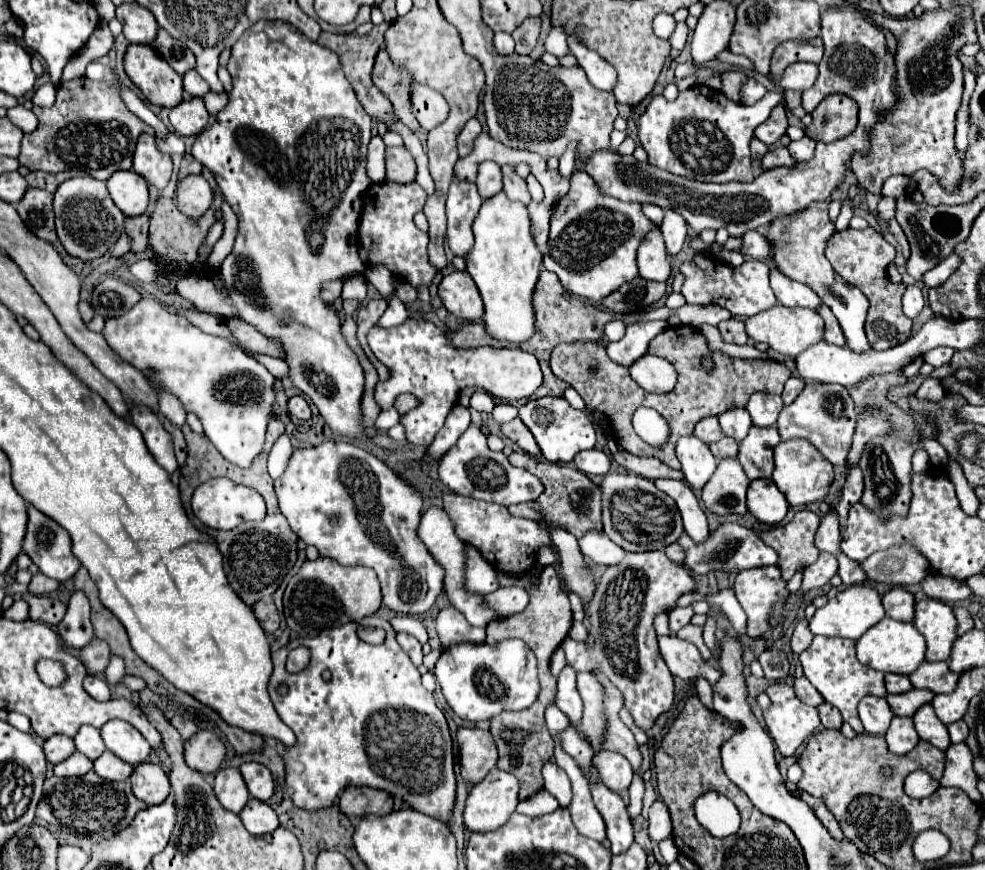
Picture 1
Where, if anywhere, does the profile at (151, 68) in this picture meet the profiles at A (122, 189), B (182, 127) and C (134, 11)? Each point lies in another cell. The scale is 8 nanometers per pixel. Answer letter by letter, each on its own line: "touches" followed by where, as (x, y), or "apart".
A: apart
B: touches (177, 103)
C: touches (141, 43)

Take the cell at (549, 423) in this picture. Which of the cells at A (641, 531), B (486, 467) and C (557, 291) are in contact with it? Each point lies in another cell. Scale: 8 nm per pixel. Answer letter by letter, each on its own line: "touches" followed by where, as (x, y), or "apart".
A: apart
B: apart
C: touches (547, 395)

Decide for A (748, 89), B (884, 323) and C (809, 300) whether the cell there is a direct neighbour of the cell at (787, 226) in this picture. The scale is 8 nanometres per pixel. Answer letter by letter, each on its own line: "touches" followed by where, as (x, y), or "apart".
A: apart
B: touches (852, 285)
C: touches (799, 281)

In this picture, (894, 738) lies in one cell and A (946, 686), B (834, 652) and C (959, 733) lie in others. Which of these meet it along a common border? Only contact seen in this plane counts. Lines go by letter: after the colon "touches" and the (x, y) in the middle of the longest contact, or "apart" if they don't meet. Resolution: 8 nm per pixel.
A: apart
B: apart
C: apart

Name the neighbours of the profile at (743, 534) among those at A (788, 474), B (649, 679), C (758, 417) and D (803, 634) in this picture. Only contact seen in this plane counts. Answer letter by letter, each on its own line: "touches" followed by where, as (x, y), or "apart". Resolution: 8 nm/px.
A: apart
B: touches (690, 572)
C: apart
D: apart

